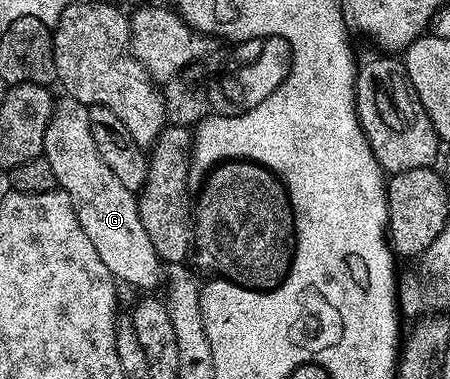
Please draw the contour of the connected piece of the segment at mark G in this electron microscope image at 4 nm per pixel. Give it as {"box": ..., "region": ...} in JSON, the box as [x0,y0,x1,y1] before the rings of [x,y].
{"box":[43,97,165,287],"region":[[[63,97],[56,102],[55,112],[51,114],[49,121],[49,129],[45,131],[45,145],[43,146],[43,155],[49,161],[49,165],[53,165],[53,173],[55,174],[56,184],[75,202],[75,212],[81,221],[81,229],[85,229],[85,237],[89,237],[89,241],[93,241],[93,249],[97,249],[97,257],[101,257],[101,261],[105,261],[105,269],[109,269],[109,273],[114,275],[120,284],[132,283],[135,287],[155,287],[165,275],[165,267],[161,262],[159,254],[153,249],[153,241],[149,241],[149,233],[145,233],[145,225],[141,225],[141,217],[139,216],[139,205],[136,196],[129,189],[125,189],[125,185],[121,185],[121,181],[117,181],[117,177],[113,177],[113,169],[109,169],[109,165],[105,165],[105,161],[101,161],[101,153],[97,153],[97,141],[93,141],[93,133],[91,132],[91,122],[89,121],[89,108],[86,103],[79,103],[76,99]]]}

